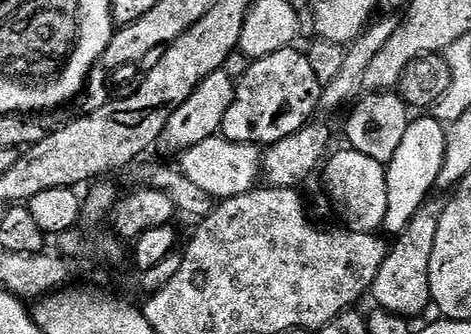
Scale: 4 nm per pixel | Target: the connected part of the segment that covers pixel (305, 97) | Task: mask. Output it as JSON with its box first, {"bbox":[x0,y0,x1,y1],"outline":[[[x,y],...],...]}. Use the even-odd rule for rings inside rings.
{"bbox":[220,46,322,146],"outline":[[[289,46],[261,60],[251,61],[244,77],[236,84],[234,102],[226,110],[220,132],[225,140],[239,144],[267,146],[302,130],[320,108],[322,80],[316,77],[316,68],[299,52]]]}

